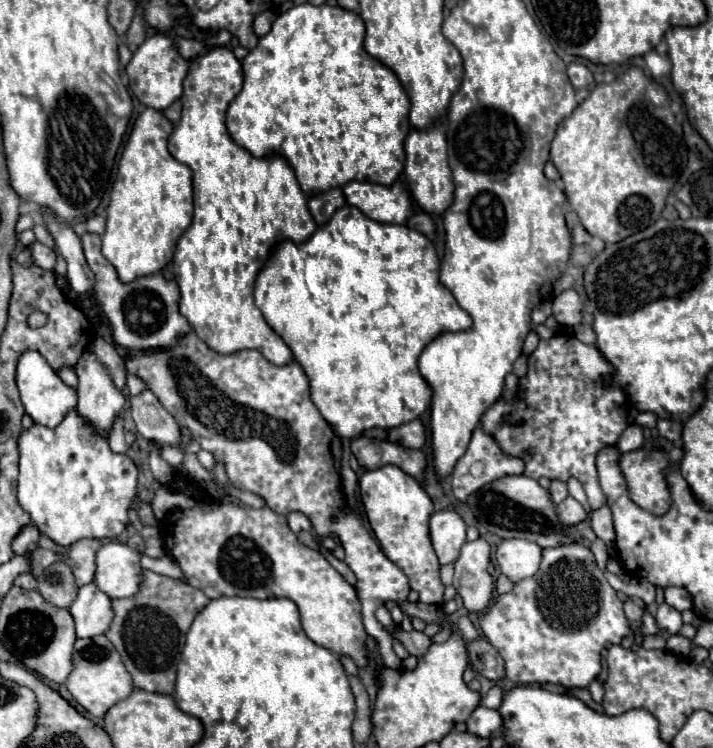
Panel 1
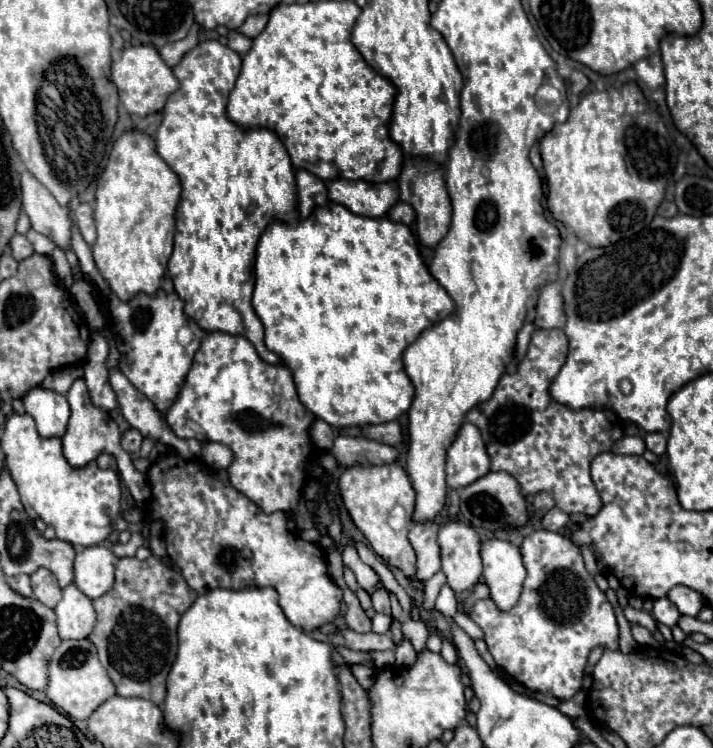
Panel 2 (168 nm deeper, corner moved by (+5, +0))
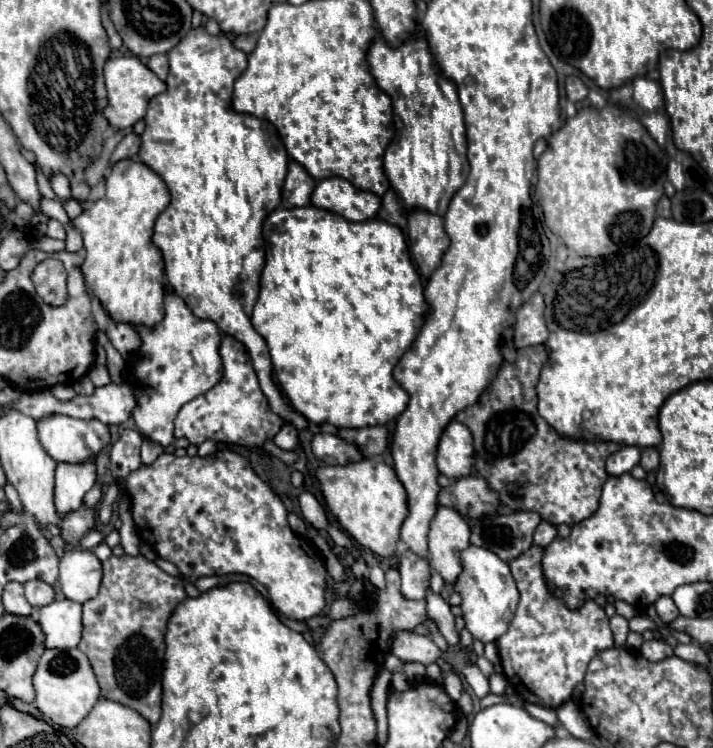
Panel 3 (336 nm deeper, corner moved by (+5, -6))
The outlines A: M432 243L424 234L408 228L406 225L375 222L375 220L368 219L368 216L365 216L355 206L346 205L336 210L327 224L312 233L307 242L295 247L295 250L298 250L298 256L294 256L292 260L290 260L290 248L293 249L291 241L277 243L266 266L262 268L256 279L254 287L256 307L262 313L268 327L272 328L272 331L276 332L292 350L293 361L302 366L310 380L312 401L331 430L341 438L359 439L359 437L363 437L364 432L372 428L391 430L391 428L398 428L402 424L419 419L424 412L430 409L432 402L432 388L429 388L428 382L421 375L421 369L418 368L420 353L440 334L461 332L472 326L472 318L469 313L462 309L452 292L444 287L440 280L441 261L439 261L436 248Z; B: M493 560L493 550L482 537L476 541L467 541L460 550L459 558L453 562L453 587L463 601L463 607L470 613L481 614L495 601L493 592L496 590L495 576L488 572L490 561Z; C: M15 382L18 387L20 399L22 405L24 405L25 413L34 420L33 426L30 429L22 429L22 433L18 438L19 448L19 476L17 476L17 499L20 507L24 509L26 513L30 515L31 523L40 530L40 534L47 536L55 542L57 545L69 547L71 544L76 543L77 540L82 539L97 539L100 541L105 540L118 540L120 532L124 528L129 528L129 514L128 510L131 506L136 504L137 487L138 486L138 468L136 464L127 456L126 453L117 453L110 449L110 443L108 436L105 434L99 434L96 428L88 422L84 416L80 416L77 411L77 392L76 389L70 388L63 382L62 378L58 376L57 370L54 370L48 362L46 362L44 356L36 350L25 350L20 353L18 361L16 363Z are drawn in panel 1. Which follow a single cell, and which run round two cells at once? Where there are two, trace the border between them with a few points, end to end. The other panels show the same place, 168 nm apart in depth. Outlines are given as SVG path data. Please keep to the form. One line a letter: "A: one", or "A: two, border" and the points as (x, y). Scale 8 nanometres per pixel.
A: one
B: one
C: two, border (76, 407), (74, 406), (53, 427), (34, 423)

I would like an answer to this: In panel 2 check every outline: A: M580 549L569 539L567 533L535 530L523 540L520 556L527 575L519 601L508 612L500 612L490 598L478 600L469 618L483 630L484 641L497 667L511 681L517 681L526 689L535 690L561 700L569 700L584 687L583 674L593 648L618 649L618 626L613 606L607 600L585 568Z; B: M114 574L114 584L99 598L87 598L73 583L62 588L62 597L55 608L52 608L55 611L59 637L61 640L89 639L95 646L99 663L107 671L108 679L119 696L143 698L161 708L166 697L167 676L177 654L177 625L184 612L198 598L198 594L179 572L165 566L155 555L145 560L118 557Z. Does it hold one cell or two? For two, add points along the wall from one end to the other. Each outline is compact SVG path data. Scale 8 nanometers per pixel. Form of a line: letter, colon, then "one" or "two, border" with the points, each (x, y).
A: one
B: two, border (92, 599), (95, 621), (87, 637)

